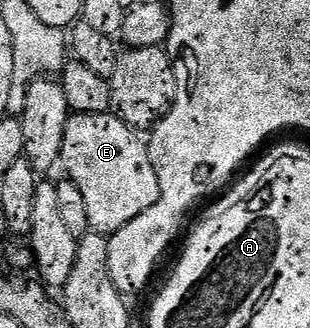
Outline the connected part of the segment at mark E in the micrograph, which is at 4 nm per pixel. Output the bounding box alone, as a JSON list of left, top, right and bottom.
[60,112,160,235]

